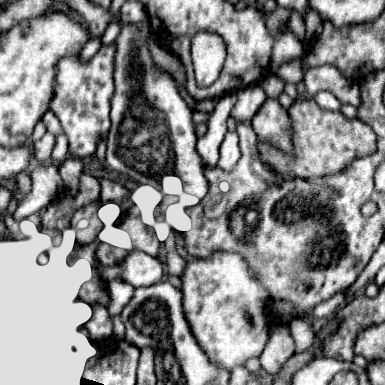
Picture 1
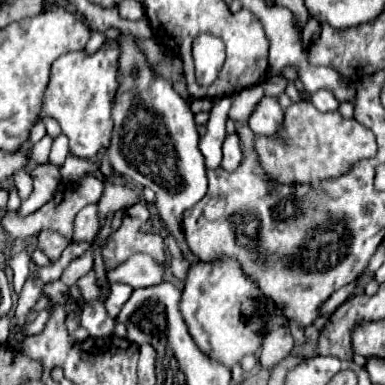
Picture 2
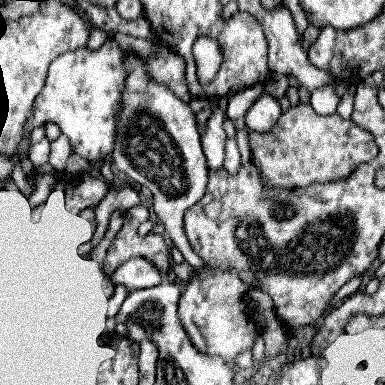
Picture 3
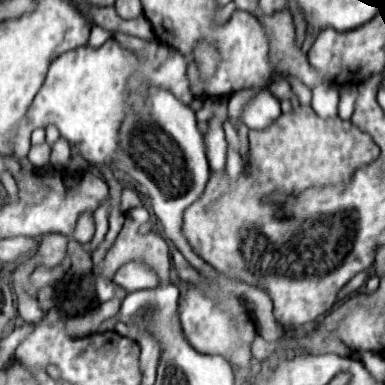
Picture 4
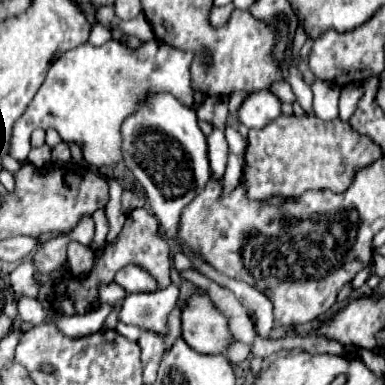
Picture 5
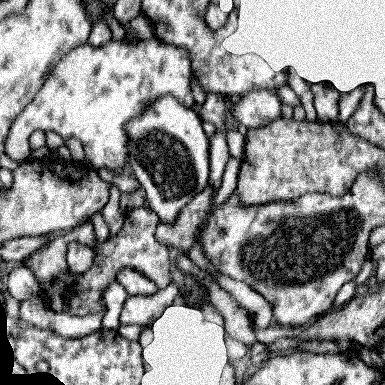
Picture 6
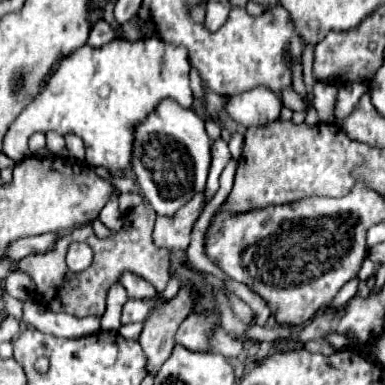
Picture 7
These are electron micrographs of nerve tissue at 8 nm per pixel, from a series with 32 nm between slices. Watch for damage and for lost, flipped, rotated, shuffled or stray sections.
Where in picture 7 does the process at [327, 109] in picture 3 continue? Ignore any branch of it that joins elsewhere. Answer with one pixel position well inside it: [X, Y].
[324, 95]

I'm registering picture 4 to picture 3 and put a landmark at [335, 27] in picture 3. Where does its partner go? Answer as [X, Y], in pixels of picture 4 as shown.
[335, 27]

